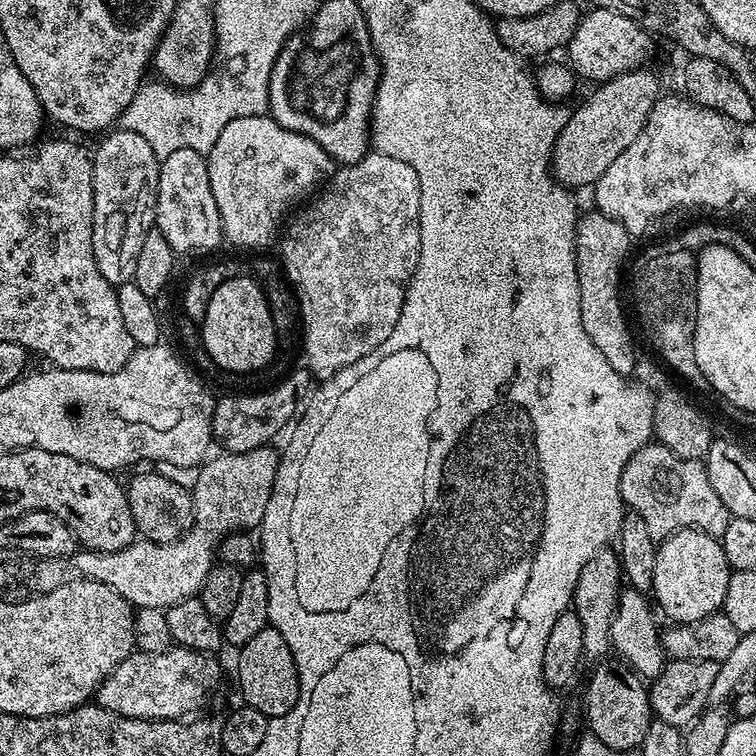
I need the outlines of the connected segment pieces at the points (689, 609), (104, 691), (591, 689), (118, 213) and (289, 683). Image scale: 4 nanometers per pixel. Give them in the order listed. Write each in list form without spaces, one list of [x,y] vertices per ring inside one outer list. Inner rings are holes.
[[[683,528],[659,541],[656,553],[658,562],[654,566],[651,595],[655,607],[661,613],[664,611],[673,625],[693,624],[717,615],[723,609],[733,571],[728,567],[726,554],[717,537],[696,528]]]
[[[179,646],[158,654],[133,651],[96,689],[95,703],[108,712],[139,720],[178,720],[199,713],[196,711],[220,684],[216,659],[215,655]]]
[[[604,664],[592,672],[588,680],[588,689],[584,696],[588,699],[588,729],[608,748],[628,754],[631,748],[639,749],[646,738],[646,730],[650,730],[654,719],[652,706],[648,703],[649,689],[645,681],[627,667],[615,668],[612,664]]]
[[[112,130],[104,138],[96,152],[94,148],[91,153],[94,186],[92,245],[102,278],[106,278],[106,282],[114,286],[119,286],[132,280],[138,266],[142,242],[150,230],[150,217],[156,206],[161,157],[156,155],[150,142],[146,142],[146,138],[142,138],[140,134]]]
[[[271,626],[258,630],[250,642],[239,645],[240,657],[236,660],[236,676],[240,679],[243,703],[254,710],[262,710],[270,718],[290,714],[300,697],[298,666],[294,666],[294,654],[286,646],[286,638]]]

